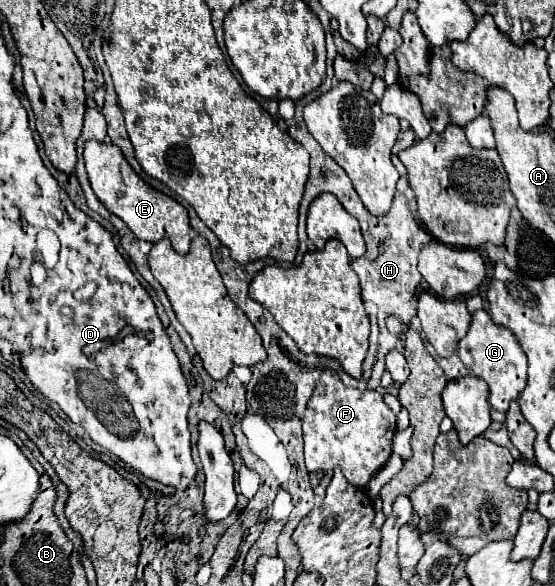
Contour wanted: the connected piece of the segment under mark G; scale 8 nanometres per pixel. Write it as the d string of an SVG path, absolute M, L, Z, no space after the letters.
M480 309L472 315L470 329L464 339L458 343L458 355L462 363L470 369L472 375L484 379L490 387L490 405L496 411L506 413L510 407L510 401L516 401L520 397L520 391L526 387L526 355L522 353L520 345L516 343L516 337L500 325L492 323L492 317L486 313L486 309Z

